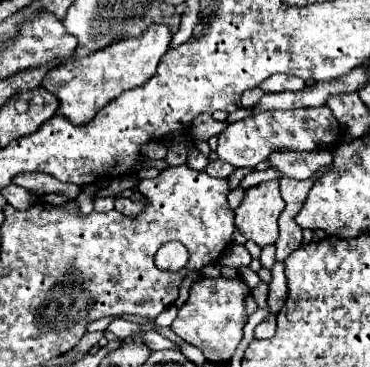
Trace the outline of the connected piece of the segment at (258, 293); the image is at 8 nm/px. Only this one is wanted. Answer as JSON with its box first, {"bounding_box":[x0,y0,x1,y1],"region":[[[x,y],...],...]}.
{"bounding_box":[252,280,269,308],"region":[[[260,280],[258,285],[252,290],[254,299],[260,308],[267,307],[267,297],[269,292],[269,284],[265,281]]]}

